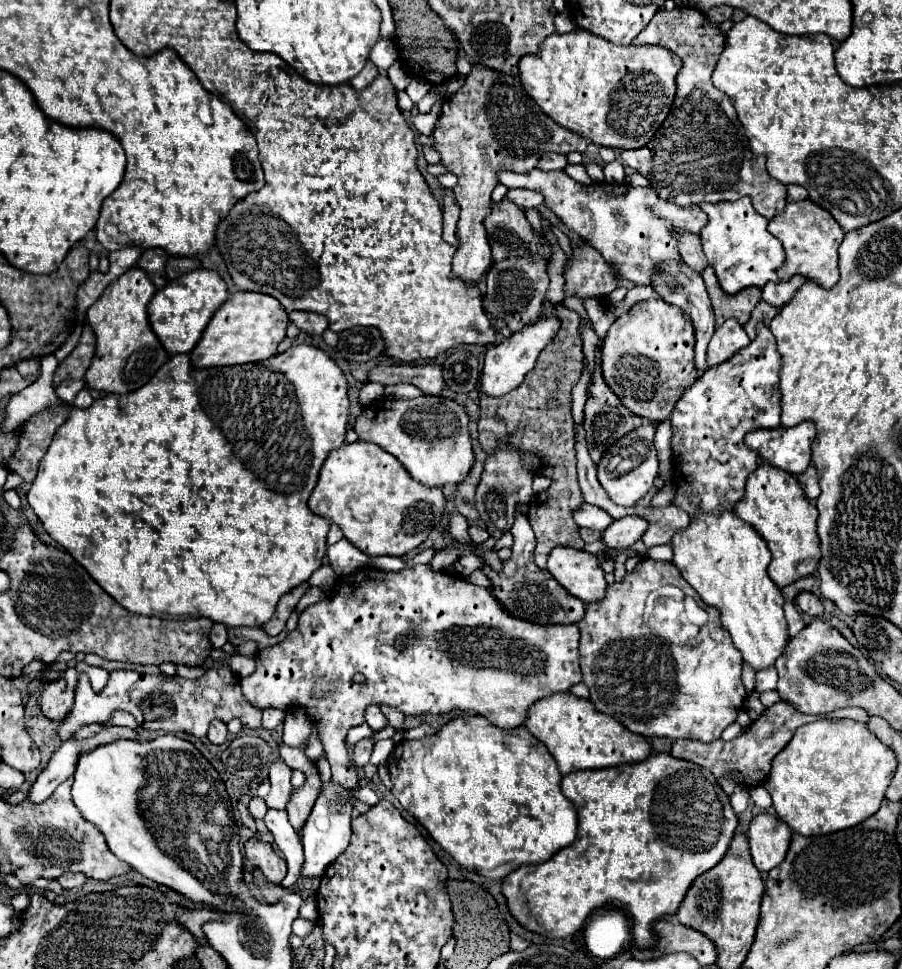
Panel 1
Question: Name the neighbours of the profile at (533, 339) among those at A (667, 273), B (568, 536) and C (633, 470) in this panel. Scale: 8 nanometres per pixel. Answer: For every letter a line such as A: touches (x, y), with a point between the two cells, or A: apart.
A: apart
B: touches (535, 361)
C: apart

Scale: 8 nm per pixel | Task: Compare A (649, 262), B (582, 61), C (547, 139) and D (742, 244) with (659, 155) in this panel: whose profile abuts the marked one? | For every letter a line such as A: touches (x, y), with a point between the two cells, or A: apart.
A: touches (671, 201)
B: touches (674, 94)
C: apart
D: touches (738, 199)

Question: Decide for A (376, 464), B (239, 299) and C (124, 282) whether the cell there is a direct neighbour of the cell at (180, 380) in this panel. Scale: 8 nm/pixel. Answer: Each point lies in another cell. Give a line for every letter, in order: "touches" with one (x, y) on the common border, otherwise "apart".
A: touches (316, 484)
B: touches (228, 365)
C: touches (139, 387)

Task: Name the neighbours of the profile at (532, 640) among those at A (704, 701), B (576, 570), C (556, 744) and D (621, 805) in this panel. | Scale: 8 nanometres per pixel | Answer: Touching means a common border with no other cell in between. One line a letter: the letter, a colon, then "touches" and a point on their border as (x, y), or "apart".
A: touches (578, 652)
B: apart
C: touches (541, 699)
D: apart

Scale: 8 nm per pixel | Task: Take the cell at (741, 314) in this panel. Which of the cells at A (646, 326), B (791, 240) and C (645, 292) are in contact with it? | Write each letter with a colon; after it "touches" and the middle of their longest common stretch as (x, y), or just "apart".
A: apart
B: apart
C: apart

